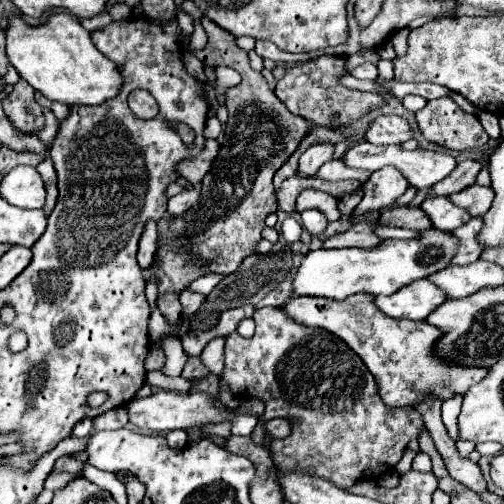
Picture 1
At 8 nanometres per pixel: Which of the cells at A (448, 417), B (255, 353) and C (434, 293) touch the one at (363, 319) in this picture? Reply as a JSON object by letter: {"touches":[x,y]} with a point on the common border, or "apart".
{"A":{"touches":[452,394]},"B":{"touches":[353,352]},"C":{"touches":[392,316]}}

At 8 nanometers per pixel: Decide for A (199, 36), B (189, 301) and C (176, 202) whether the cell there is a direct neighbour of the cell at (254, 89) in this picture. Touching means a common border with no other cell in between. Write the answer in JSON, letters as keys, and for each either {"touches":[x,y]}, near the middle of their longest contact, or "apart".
{"A":{"touches":[207,36]},"B":{"touches":[180,303]},"C":{"touches":[191,207]}}

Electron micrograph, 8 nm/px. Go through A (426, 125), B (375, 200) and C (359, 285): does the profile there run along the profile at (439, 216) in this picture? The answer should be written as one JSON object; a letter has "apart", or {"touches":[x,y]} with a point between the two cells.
{"A":"apart","B":"apart","C":{"touches":[442,230]}}

